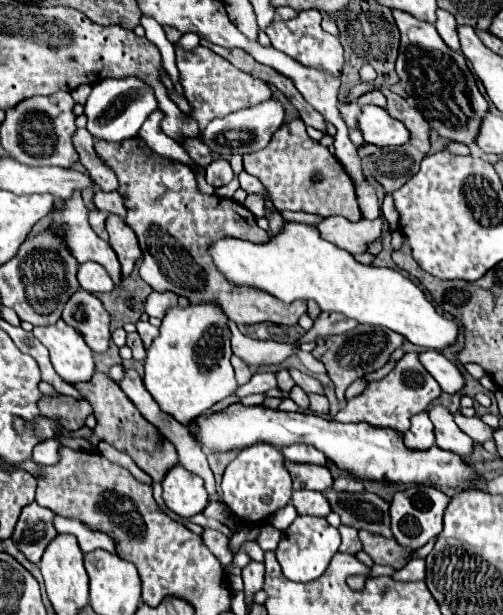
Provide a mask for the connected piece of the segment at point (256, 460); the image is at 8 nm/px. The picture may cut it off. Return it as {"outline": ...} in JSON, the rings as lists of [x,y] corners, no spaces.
{"outline":[[[256,444],[242,450],[226,468],[222,480],[222,502],[232,510],[234,518],[242,524],[262,524],[276,510],[292,500],[292,480],[284,470],[282,454],[270,444]]]}

